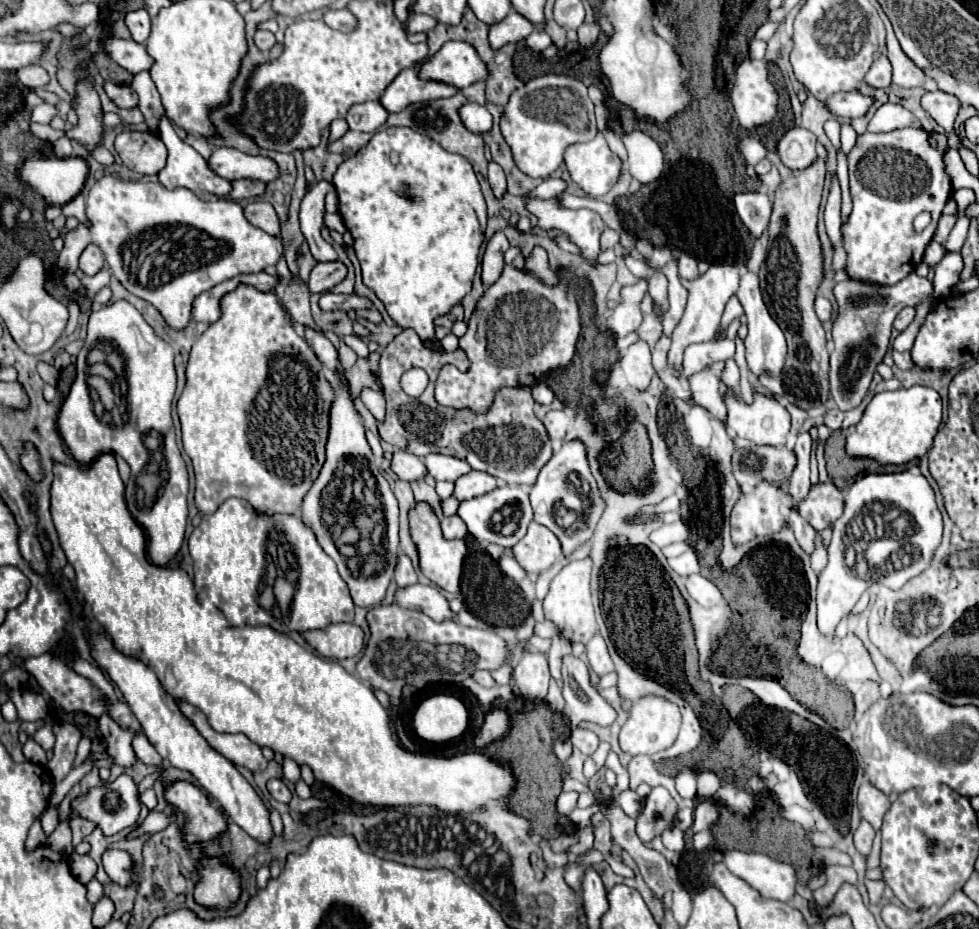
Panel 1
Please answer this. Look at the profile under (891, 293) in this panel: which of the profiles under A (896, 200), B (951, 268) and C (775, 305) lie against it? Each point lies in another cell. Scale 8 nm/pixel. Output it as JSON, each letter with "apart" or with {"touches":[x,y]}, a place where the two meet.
{"A":{"touches":[881,286]},"B":{"touches":[932,289]},"C":{"touches":[828,375]}}

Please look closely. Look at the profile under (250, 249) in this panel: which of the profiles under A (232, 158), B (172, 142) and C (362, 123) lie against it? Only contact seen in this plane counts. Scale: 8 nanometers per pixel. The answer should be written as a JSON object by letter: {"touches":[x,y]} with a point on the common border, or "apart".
{"A":"apart","B":{"touches":[180,187]},"C":"apart"}

